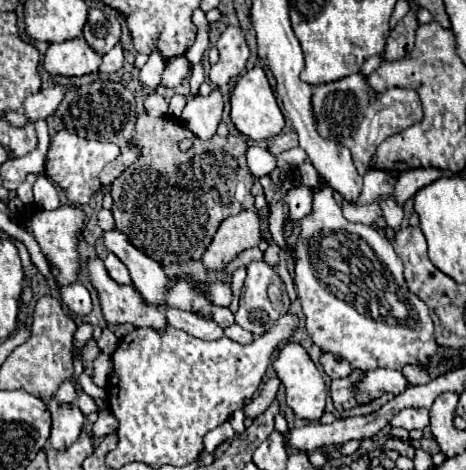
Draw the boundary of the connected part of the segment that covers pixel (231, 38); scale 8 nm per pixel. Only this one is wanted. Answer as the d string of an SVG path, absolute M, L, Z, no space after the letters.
M228 26L218 44L220 60L210 68L210 80L216 86L228 84L232 78L240 76L250 58L250 48L246 42L246 32L240 26Z

